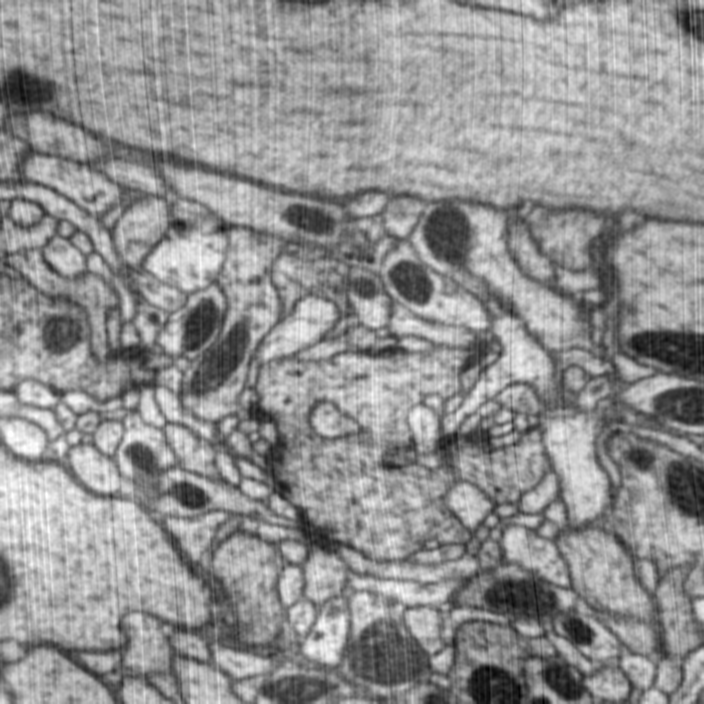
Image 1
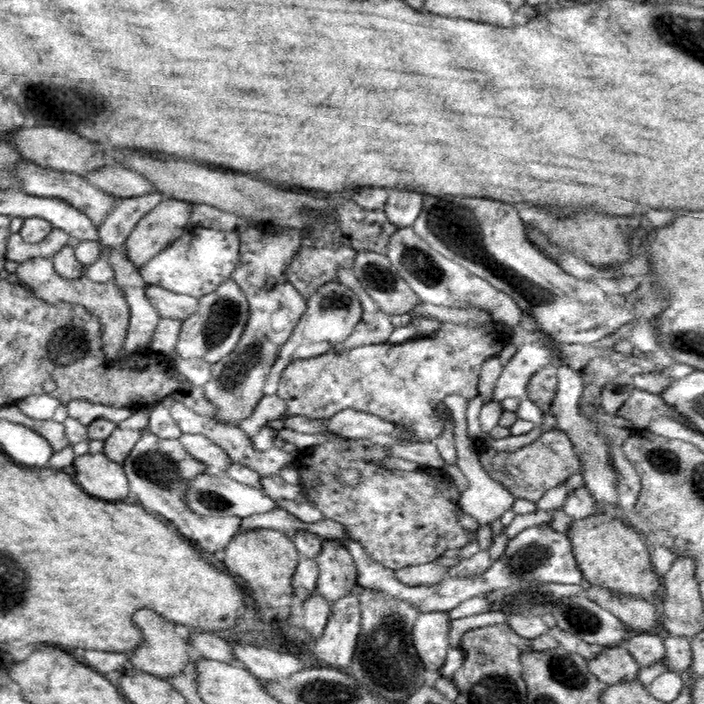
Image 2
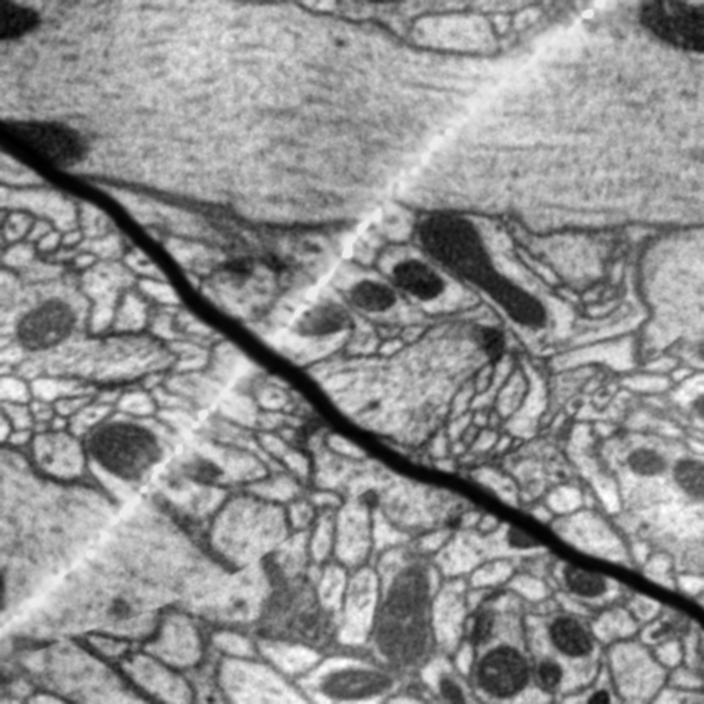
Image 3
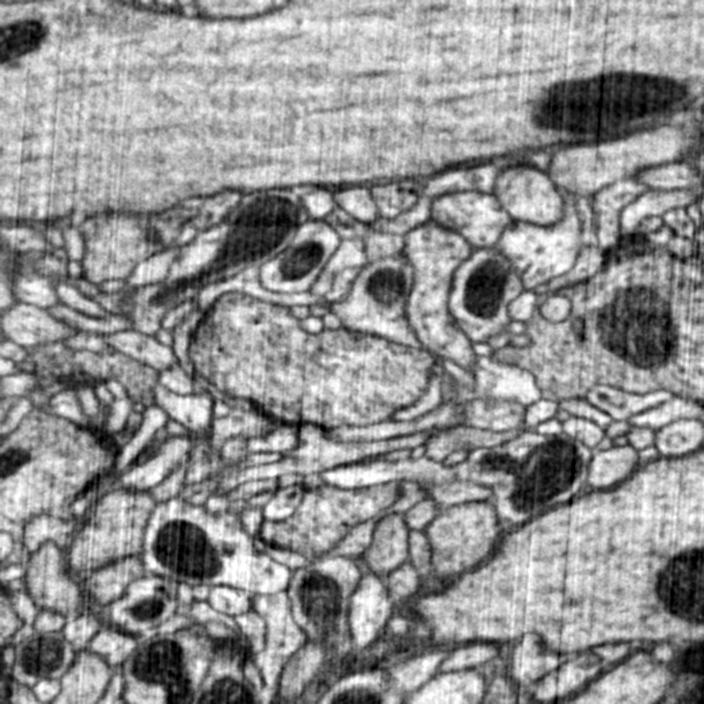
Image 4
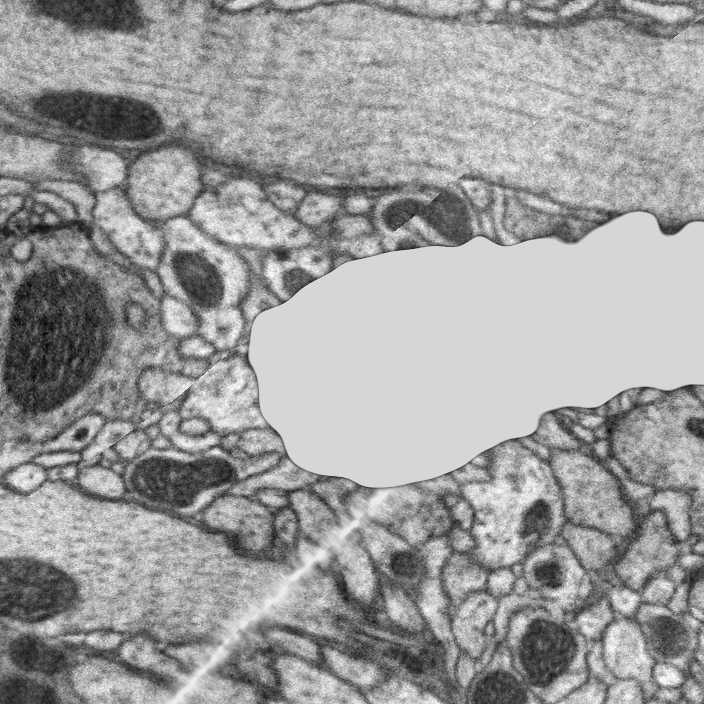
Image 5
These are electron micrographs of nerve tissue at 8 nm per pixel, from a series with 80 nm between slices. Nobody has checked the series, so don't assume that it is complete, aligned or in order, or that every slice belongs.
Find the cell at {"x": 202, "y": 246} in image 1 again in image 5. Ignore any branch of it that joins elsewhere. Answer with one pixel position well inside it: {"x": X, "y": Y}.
{"x": 139, "y": 241}

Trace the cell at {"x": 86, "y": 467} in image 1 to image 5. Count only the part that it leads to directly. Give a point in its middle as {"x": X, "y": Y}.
{"x": 98, "y": 481}

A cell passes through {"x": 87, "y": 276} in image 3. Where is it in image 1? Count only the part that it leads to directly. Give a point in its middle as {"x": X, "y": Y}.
{"x": 91, "y": 293}

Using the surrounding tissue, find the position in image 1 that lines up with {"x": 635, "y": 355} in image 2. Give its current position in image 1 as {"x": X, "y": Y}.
{"x": 610, "y": 358}

